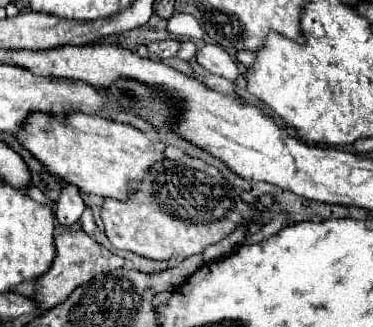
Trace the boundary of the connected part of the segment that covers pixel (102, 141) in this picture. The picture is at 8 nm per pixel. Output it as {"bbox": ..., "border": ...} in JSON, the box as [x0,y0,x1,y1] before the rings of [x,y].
{"bbox":[17,113,165,201],"border":[[[33,113],[17,139],[59,181],[73,183],[81,193],[113,197],[119,201],[127,201],[131,185],[143,181],[155,163],[165,161],[163,143],[147,139],[145,133],[131,125],[85,113],[69,113],[65,121],[57,121],[47,113]]]}

